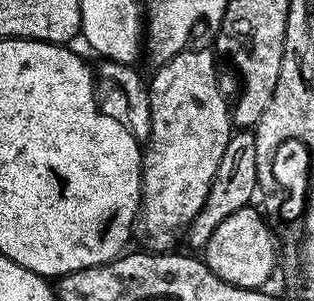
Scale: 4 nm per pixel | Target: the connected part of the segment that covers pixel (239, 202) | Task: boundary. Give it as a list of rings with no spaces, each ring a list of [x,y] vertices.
[[[236,130],[233,131],[230,142],[226,142],[226,150],[222,153],[222,162],[218,162],[218,170],[214,174],[210,194],[206,194],[206,202],[202,202],[202,210],[198,210],[198,214],[194,214],[194,222],[190,222],[186,233],[187,243],[190,242],[196,247],[193,249],[202,250],[206,246],[206,242],[210,242],[210,234],[214,234],[214,229],[223,220],[230,218],[230,214],[234,214],[234,210],[242,210],[253,203],[258,192],[255,137],[255,131]]]

